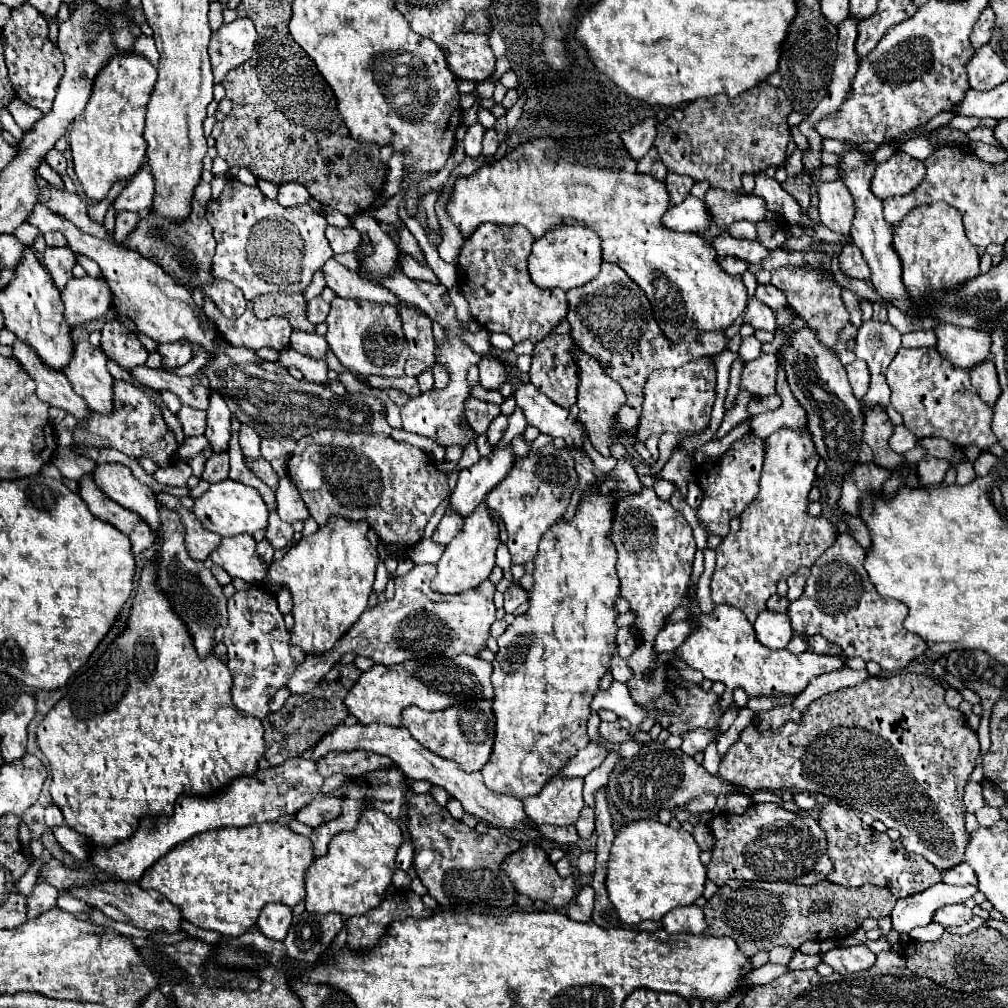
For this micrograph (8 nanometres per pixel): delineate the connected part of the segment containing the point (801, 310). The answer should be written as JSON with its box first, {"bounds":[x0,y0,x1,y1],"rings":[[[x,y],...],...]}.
{"bounds":[772,235,850,349],"rings":[[[810,235],[788,237],[784,241],[784,249],[786,251],[806,251],[806,261],[810,263],[810,269],[808,271],[802,271],[802,269],[788,269],[788,267],[784,267],[784,269],[772,273],[772,285],[778,287],[788,297],[790,307],[802,319],[806,319],[808,321],[808,327],[810,329],[816,329],[816,333],[820,333],[820,339],[824,341],[824,345],[828,345],[832,349],[834,343],[836,343],[838,333],[850,321],[850,315],[848,315],[848,311],[846,311],[846,307],[842,303],[840,287],[836,287],[834,283],[824,281],[818,275],[818,267],[824,265],[824,263],[820,263],[816,257],[824,257],[824,253],[816,253],[816,249],[812,249],[812,237]]]}

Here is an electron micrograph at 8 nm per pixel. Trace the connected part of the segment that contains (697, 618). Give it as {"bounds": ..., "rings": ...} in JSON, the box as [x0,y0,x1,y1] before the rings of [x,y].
{"bounds":[676,581,846,708],"rings":[[[692,581],[688,585],[688,593],[692,595],[684,599],[684,605],[692,611],[690,619],[692,633],[676,649],[676,657],[688,663],[692,669],[702,671],[706,679],[726,683],[726,691],[720,700],[722,707],[726,708],[733,703],[733,691],[736,687],[742,687],[748,693],[748,697],[780,695],[780,693],[798,695],[804,691],[804,687],[812,677],[846,667],[844,655],[818,655],[814,651],[804,651],[800,655],[794,655],[786,649],[770,651],[768,647],[760,645],[760,641],[754,637],[754,629],[740,609],[724,603],[724,605],[714,605],[712,613],[702,613]]]}

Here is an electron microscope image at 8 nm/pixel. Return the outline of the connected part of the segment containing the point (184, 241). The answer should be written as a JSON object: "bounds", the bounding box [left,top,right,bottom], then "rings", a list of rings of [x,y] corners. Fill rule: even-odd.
{"bounds":[122,181,246,317],"rings":[[[200,181],[196,185],[196,189],[194,189],[192,211],[190,211],[190,215],[186,219],[172,221],[170,217],[162,217],[154,209],[148,209],[144,213],[144,217],[138,221],[136,229],[124,239],[122,247],[138,251],[146,259],[152,259],[170,277],[174,277],[180,285],[188,287],[190,291],[192,289],[202,289],[202,295],[214,299],[218,309],[226,317],[240,317],[244,313],[244,309],[246,309],[246,301],[244,301],[242,291],[236,285],[232,285],[230,281],[220,281],[220,279],[216,279],[212,275],[212,259],[214,259],[216,241],[212,237],[212,227],[204,221],[204,205],[210,199],[212,199],[210,183]]]}

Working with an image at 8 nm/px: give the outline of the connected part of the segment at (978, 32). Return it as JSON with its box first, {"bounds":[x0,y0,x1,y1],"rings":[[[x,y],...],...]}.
{"bounds":[970,7,994,49],"rings":[[[986,7],[986,9],[982,11],[982,15],[980,15],[980,19],[978,19],[978,23],[976,23],[972,35],[970,35],[970,45],[972,45],[974,49],[984,47],[984,45],[990,41],[992,29],[994,29],[994,13],[992,13],[990,7]]]}

